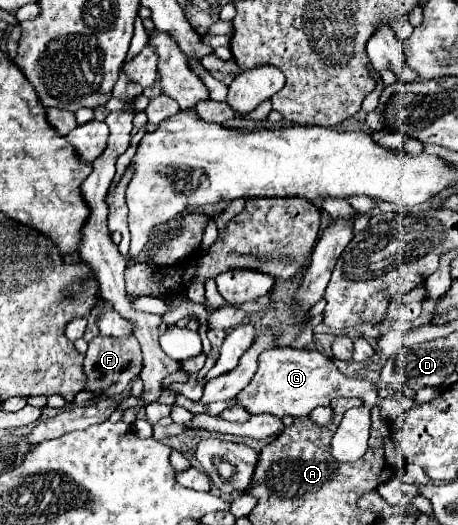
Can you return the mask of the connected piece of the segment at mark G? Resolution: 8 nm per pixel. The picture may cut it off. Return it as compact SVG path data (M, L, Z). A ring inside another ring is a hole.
M276 346L260 354L258 372L252 382L236 396L238 404L244 406L250 414L274 414L278 418L290 416L308 416L316 406L328 406L336 396L354 396L364 402L366 408L378 404L378 388L364 380L364 378L348 378L336 370L332 362L318 350L304 350L304 348L290 348L290 346Z

